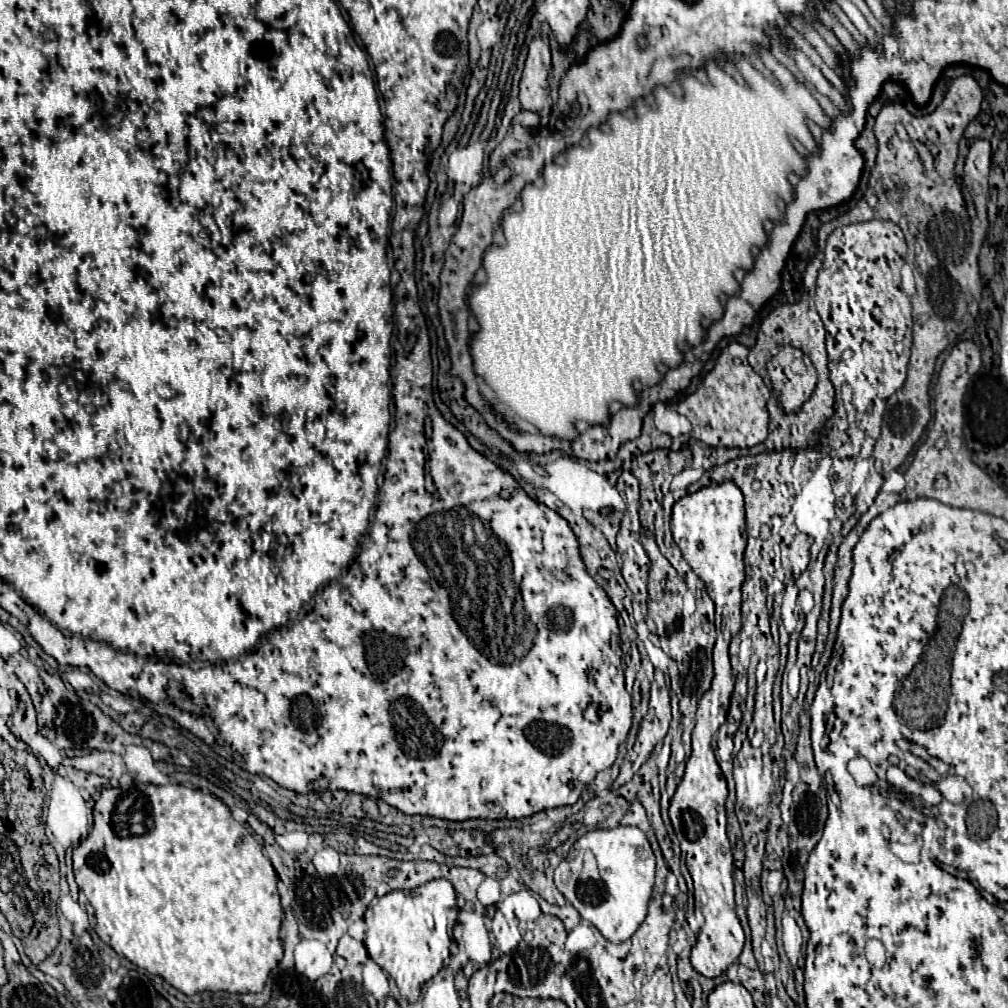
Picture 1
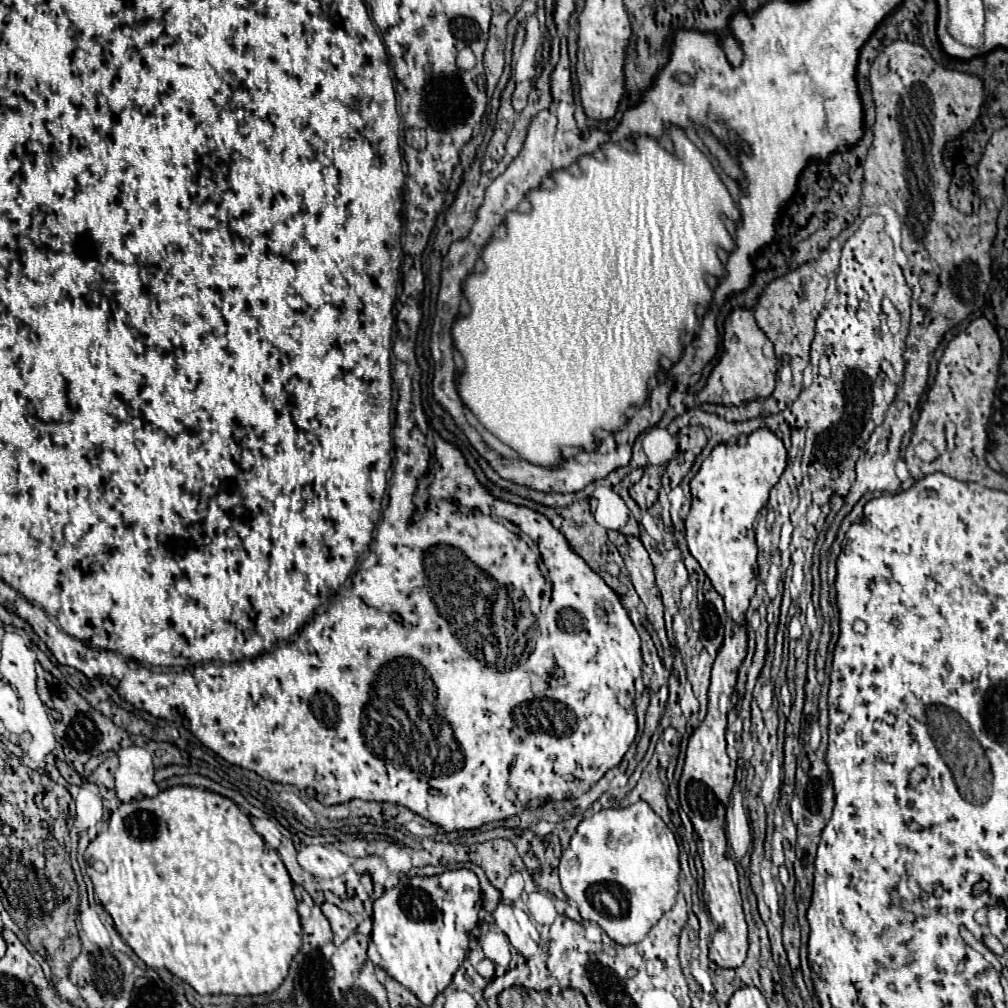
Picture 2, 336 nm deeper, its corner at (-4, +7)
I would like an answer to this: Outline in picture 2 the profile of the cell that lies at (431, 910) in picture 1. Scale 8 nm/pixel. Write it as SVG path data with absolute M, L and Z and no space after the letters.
M448 870L438 876L414 876L406 884L386 890L374 902L372 942L382 956L382 968L416 998L432 1006L434 998L450 986L466 958L470 932L478 926L482 892L472 870Z

